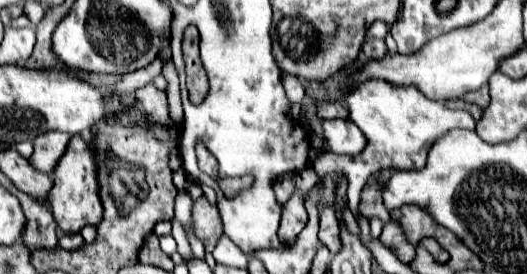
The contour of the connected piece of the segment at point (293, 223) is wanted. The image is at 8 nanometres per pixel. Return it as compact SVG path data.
M295 191L291 195L291 199L283 205L279 237L285 239L285 241L293 241L301 233L305 223L307 223L307 211L305 211L305 205L303 205L303 195Z

